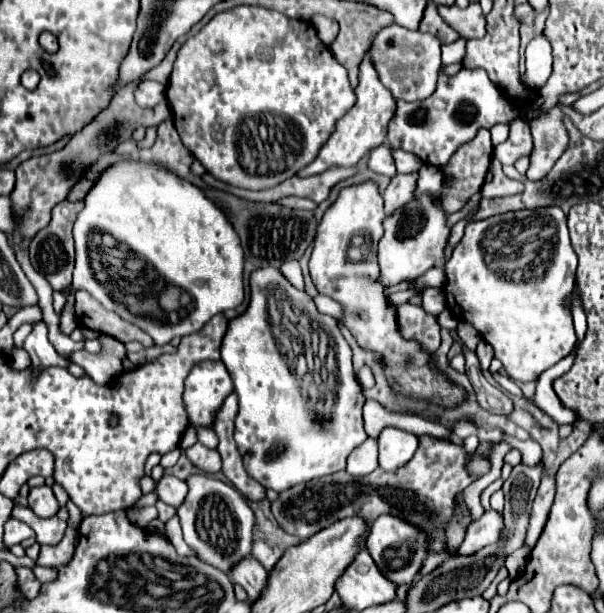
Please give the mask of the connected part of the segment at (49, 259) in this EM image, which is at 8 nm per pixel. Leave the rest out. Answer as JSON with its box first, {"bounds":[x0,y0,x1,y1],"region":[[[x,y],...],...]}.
{"bounds":[29,202,83,290],"region":[[[61,202],[53,208],[53,218],[51,224],[47,228],[43,228],[31,242],[29,246],[29,254],[31,254],[31,262],[33,268],[43,274],[47,278],[47,282],[53,286],[53,290],[65,290],[71,282],[71,274],[73,274],[73,262],[75,262],[75,250],[73,250],[73,222],[77,218],[77,214],[81,212],[83,204],[81,202]]]}

